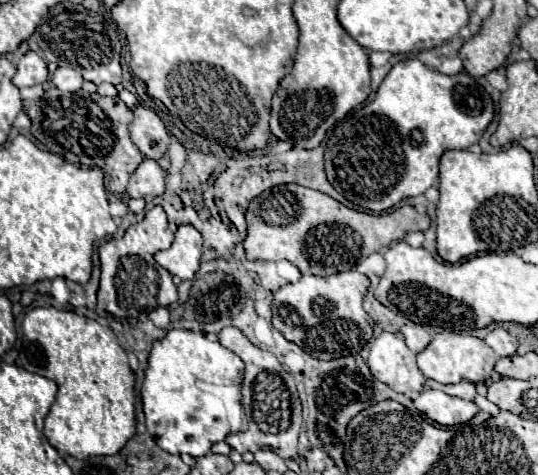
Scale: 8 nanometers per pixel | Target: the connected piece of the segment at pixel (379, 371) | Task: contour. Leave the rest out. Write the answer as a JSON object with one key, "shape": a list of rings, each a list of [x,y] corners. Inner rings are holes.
{"shape":[[[383,332],[371,346],[369,370],[371,374],[397,392],[421,392],[425,378],[417,370],[415,356],[399,334]]]}

